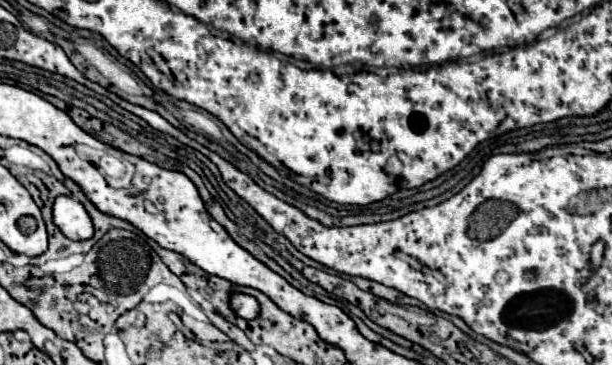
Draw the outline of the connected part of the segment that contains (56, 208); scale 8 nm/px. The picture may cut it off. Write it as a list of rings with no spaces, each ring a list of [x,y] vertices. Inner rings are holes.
[[[57,197],[53,205],[53,223],[67,239],[81,241],[93,237],[93,223],[85,207],[73,197]]]

